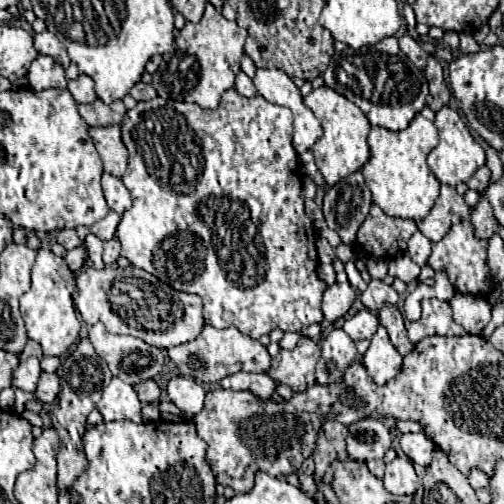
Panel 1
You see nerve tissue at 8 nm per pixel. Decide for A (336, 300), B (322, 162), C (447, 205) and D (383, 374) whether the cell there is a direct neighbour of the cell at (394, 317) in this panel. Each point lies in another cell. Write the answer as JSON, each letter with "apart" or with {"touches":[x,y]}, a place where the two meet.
{"A":"apart","B":"apart","C":"apart","D":{"touches":[391,340]}}

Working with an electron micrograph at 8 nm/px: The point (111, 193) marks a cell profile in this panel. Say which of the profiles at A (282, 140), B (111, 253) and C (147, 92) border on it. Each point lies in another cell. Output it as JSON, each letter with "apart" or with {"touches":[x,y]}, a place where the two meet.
{"A":{"touches":[129,195]},"B":"apart","C":"apart"}

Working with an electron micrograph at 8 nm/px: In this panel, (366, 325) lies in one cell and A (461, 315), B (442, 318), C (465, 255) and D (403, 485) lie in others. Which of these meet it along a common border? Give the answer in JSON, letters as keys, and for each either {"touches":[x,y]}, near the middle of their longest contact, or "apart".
{"A":"apart","B":"apart","C":"apart","D":"apart"}

